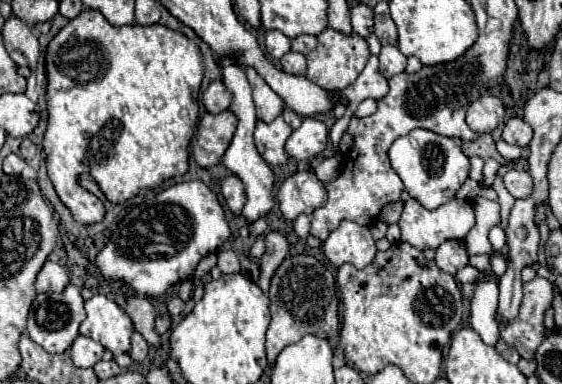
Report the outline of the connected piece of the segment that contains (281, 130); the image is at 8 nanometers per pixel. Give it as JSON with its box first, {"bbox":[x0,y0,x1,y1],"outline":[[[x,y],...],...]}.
{"bbox":[255,115,293,165],"outline":[[[281,115],[277,119],[273,119],[271,123],[257,121],[255,145],[257,145],[257,151],[261,153],[261,157],[269,165],[283,165],[289,159],[285,153],[285,141],[291,135],[291,131],[293,129],[283,121]]]}

